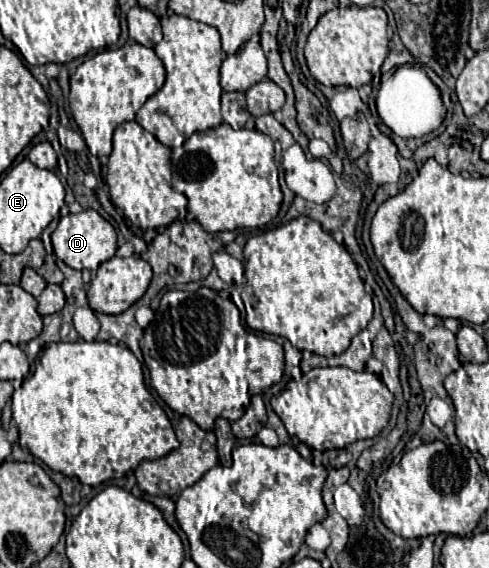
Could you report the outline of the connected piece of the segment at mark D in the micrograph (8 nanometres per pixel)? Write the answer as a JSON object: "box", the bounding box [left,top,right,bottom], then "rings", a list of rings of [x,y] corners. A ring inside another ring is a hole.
{"box":[51,210,117,272],"rings":[[[83,210],[79,214],[63,216],[59,220],[55,232],[51,234],[51,240],[53,240],[53,250],[55,250],[57,258],[75,270],[87,268],[87,270],[95,272],[103,262],[113,258],[115,250],[117,250],[115,228],[95,210]]]}

